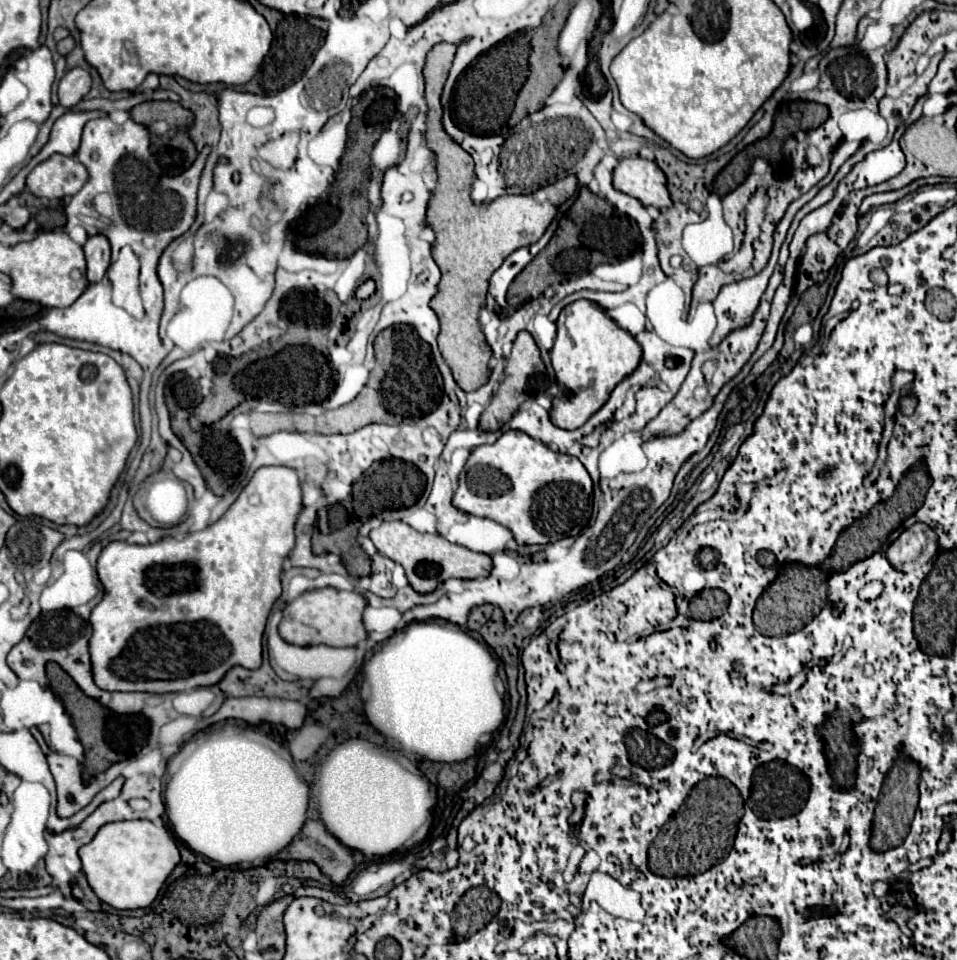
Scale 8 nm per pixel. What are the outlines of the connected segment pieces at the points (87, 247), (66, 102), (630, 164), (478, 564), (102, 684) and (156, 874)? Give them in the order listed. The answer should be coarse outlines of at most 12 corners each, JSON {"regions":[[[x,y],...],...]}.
{"regions":[[[98,234],[84,244],[86,278],[100,282],[110,266],[110,244]],[[68,70],[58,86],[60,104],[76,106],[90,92],[92,76]],[[622,158],[616,190],[658,210],[672,206],[666,176],[652,160]],[[404,522],[370,532],[410,586],[430,594],[448,578],[484,578],[492,560]],[[264,466],[212,526],[110,542],[102,690],[256,670],[302,492]],[[150,820],[104,824],[78,856],[96,896],[150,906],[180,863]]]}

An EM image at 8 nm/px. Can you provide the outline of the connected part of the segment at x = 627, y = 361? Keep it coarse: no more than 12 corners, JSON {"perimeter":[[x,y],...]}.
{"perimeter":[[590,300],[564,306],[550,420],[576,430],[642,348]]}

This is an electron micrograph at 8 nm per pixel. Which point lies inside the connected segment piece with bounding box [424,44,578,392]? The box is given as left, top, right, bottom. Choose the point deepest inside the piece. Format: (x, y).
(472, 240)

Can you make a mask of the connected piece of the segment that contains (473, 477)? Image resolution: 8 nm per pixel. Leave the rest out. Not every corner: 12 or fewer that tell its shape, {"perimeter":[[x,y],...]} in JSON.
{"perimeter":[[524,432],[478,446],[452,504],[518,544],[586,530],[592,478]]}

